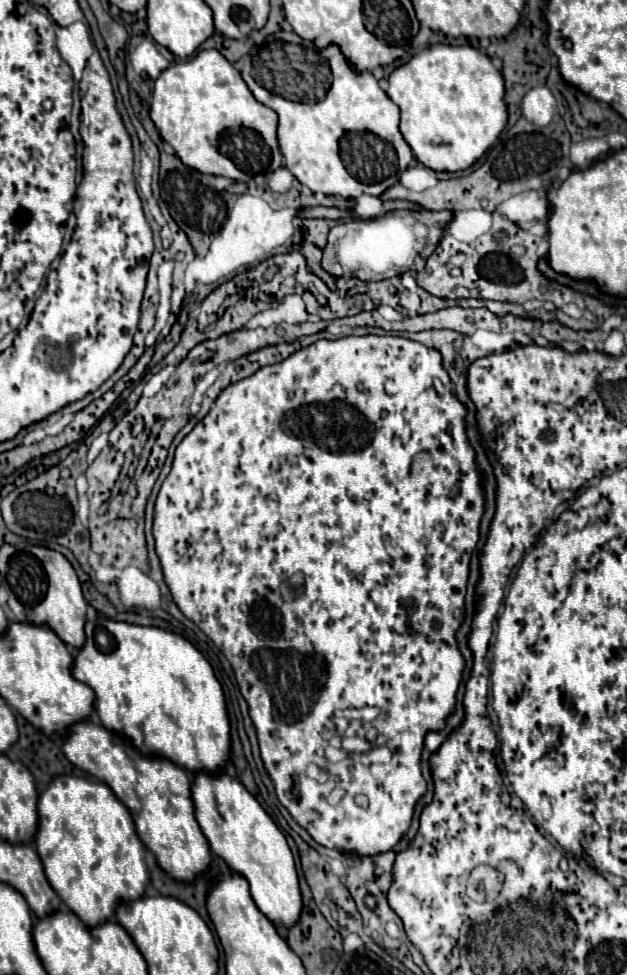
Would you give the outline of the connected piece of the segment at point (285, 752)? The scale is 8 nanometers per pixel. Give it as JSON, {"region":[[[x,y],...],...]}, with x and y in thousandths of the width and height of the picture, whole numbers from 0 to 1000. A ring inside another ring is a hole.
{"region":[[[585,343],[541,349],[506,349],[458,369],[419,375],[404,386],[362,396],[343,410],[337,423],[282,457],[276,480],[250,507],[244,535],[247,564],[276,615],[292,632],[311,638],[368,679],[384,712],[397,722],[397,732],[413,755],[416,777],[439,804],[445,823],[461,831],[474,845],[480,845],[509,866],[522,870],[598,878],[624,872],[640,862],[659,841],[665,821],[681,812],[668,786],[675,757],[684,749],[703,749],[710,745],[710,736],[726,726],[722,718],[742,685],[742,677],[729,665],[726,646],[742,634],[748,576],[758,558],[764,556],[764,535],[770,529],[767,490],[754,474],[754,462],[745,455],[738,429],[742,416],[722,406],[716,384],[710,382],[697,359],[633,345]],[[470,624],[483,624],[480,638],[470,634]],[[576,724],[604,726],[604,734],[592,741],[592,745],[601,747],[604,753],[614,753],[617,767],[627,773],[624,782],[563,786],[566,779],[557,775],[560,771],[553,771],[553,777],[544,784],[528,784],[515,769],[518,765],[544,767],[544,761],[534,761],[534,755],[528,759],[515,757],[518,738],[528,736],[537,726]],[[493,784],[522,788],[525,798],[512,802],[490,796],[486,790]]]}

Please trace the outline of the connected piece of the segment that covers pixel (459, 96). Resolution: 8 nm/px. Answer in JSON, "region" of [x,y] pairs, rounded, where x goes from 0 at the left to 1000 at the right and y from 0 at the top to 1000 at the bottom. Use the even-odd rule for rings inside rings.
{"region":[[[684,47],[617,82],[617,98],[640,111],[640,137],[662,162],[687,174],[745,174],[789,148],[809,127],[805,82],[780,57],[754,47]]]}

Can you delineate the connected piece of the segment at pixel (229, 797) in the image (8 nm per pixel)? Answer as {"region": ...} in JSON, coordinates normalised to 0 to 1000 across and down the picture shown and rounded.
{"region":[[[359,792],[349,796],[314,794],[308,802],[308,823],[314,843],[330,857],[337,872],[356,880],[375,896],[384,896],[397,905],[410,931],[435,948],[445,946],[451,952],[467,950],[474,937],[480,937],[477,898],[464,870],[429,835],[384,802],[365,798]]]}

